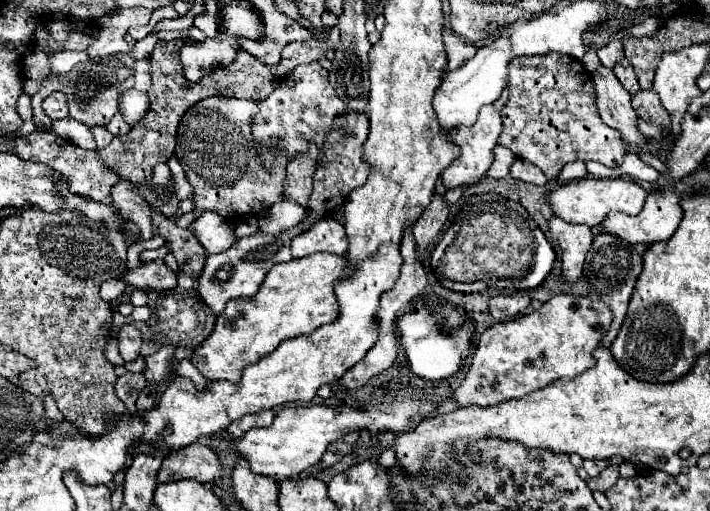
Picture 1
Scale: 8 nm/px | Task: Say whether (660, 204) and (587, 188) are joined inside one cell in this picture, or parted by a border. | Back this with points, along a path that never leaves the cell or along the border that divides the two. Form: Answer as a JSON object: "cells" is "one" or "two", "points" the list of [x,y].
{"cells":"two","points":[[595,230],[598,228],[598,225],[602,224],[608,213],[612,211],[626,213],[626,215],[631,216],[638,215],[643,209],[649,192]]}

